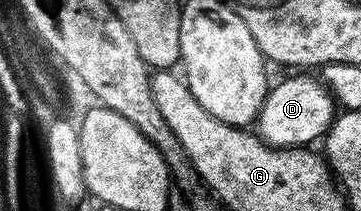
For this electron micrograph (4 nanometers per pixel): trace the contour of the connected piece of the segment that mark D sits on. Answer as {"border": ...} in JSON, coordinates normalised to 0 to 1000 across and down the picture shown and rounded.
{"border":[[[848,346],[812,355],[820,360],[762,412],[756,398],[737,436],[726,512],[715,521],[709,635],[726,673],[753,697],[848,697],[867,659],[889,664],[931,559],[925,455],[881,374],[856,374]]]}

